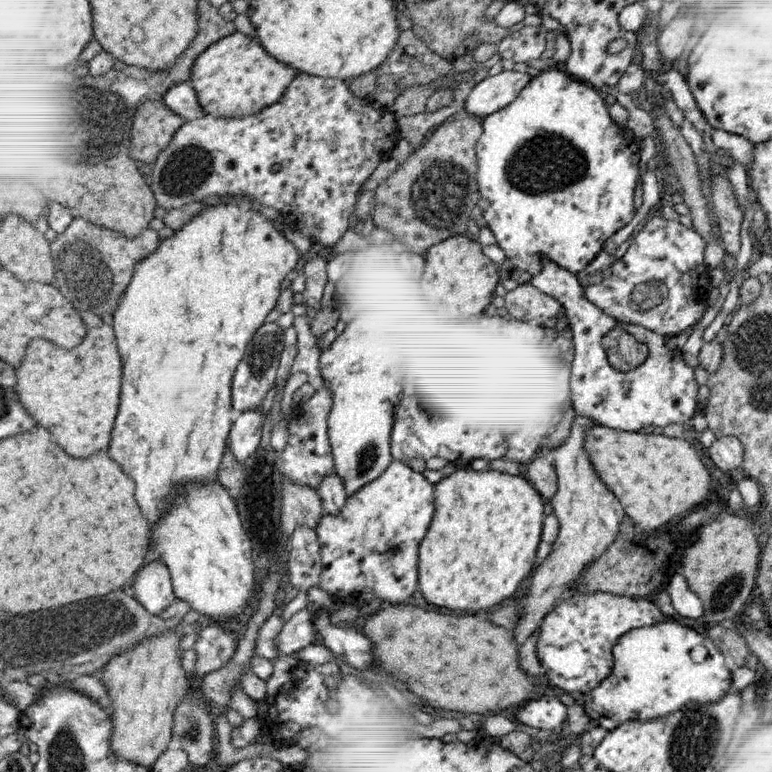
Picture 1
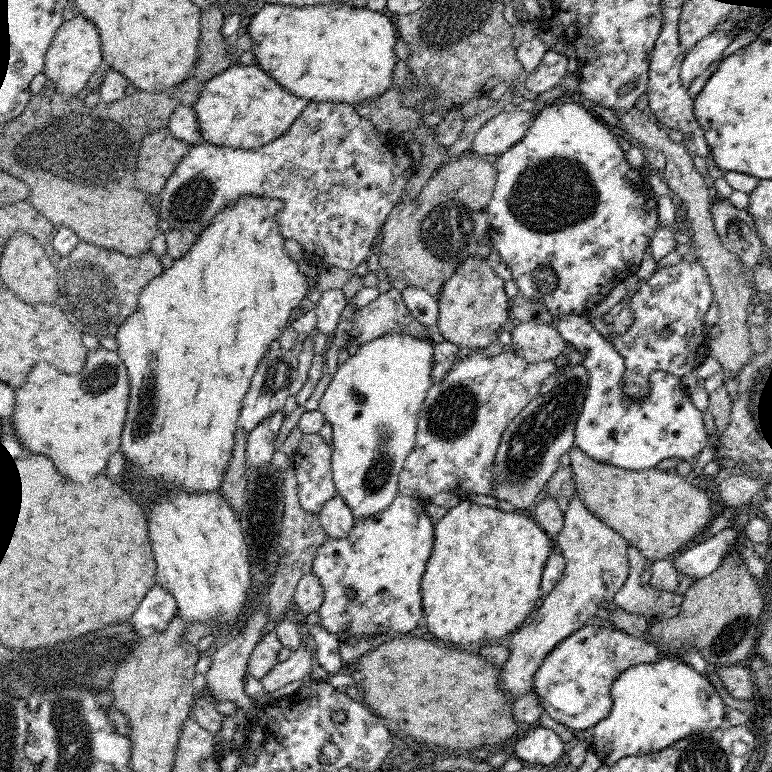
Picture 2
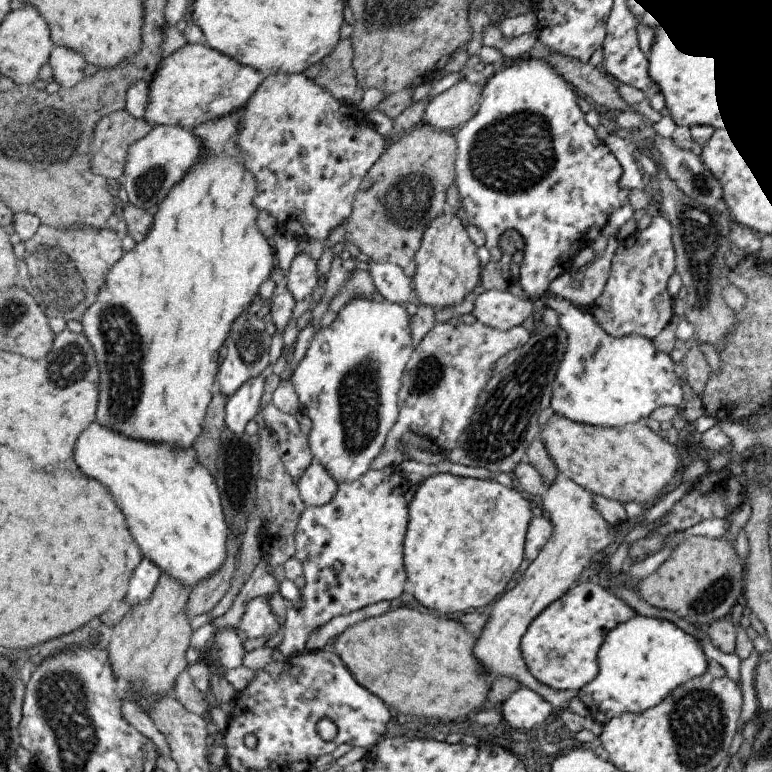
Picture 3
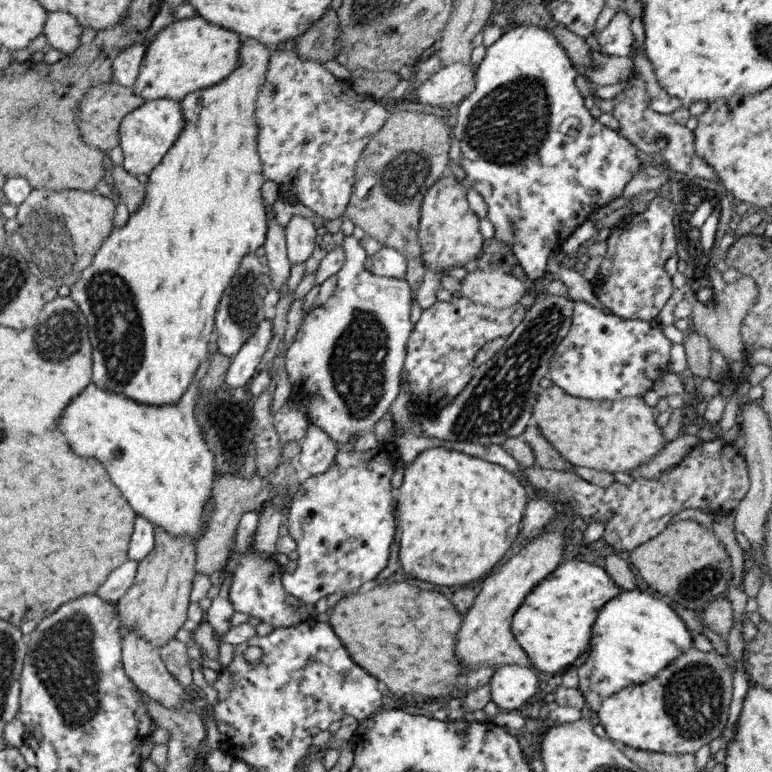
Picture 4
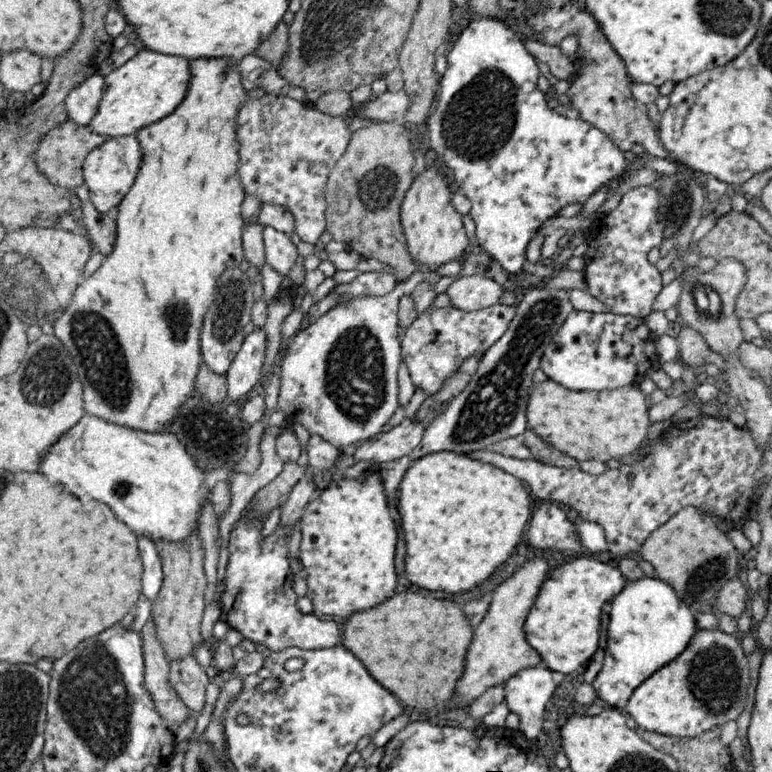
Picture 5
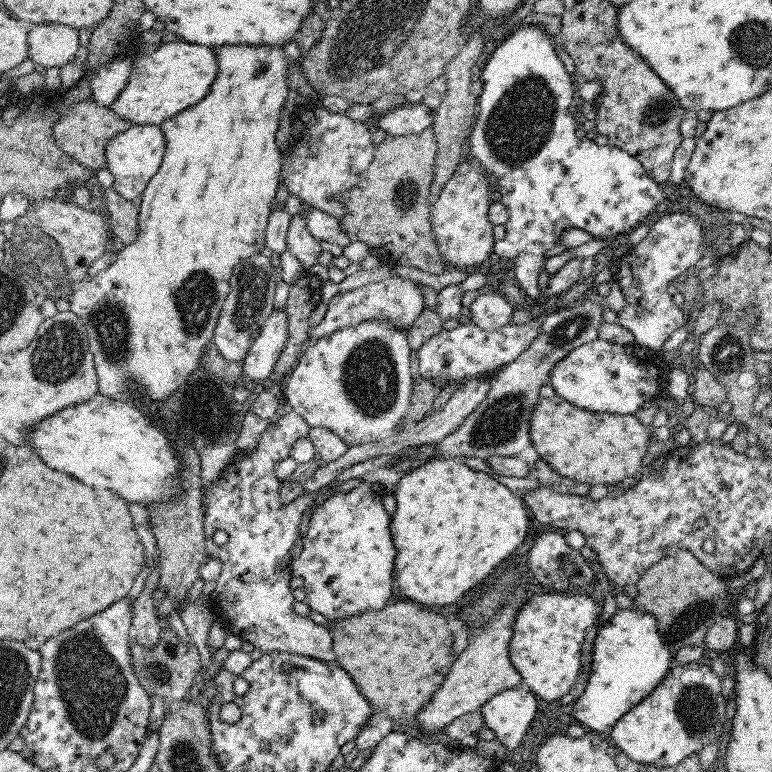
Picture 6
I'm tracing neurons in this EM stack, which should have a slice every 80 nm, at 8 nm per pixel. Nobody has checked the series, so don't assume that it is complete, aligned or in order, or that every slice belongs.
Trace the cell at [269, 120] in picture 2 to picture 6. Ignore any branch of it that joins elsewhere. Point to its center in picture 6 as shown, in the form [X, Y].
[180, 73]

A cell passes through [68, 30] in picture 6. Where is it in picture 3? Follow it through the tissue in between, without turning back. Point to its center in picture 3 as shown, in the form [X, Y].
[69, 68]

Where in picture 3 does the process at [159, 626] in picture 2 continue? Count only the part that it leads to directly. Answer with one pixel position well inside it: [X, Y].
[146, 580]

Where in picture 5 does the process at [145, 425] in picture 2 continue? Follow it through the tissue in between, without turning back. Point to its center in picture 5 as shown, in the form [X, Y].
[135, 327]

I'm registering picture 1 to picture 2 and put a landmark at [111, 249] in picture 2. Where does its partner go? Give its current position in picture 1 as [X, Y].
[98, 219]

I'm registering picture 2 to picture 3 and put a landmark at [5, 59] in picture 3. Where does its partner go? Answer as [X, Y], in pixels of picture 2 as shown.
[46, 68]

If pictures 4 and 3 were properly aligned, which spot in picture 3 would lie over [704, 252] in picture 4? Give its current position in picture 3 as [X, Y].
[706, 273]

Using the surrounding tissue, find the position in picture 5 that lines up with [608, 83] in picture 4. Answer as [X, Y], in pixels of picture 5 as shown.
[573, 78]

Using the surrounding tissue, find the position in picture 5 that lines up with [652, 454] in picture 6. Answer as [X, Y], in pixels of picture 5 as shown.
[646, 422]

